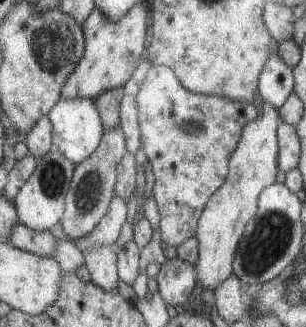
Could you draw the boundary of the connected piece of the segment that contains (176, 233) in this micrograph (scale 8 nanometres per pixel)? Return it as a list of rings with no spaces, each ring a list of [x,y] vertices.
[[[152,65],[150,70],[147,72],[146,78],[142,83],[138,97],[139,104],[139,119],[141,122],[142,138],[141,142],[143,144],[143,150],[146,152],[146,156],[151,163],[152,172],[155,176],[155,182],[153,184],[153,189],[151,194],[156,200],[158,206],[158,211],[160,214],[160,236],[162,238],[163,246],[173,246],[178,248],[183,242],[186,242],[189,238],[197,236],[197,230],[199,223],[201,222],[202,213],[205,211],[206,205],[212,198],[215,192],[218,192],[222,185],[226,182],[229,176],[229,164],[233,155],[233,152],[237,150],[238,143],[241,142],[242,133],[245,130],[245,126],[256,120],[260,116],[258,108],[252,105],[252,103],[247,103],[246,101],[233,101],[224,96],[205,96],[200,93],[192,92],[188,90],[180,80],[178,73],[169,66],[166,65]]]

